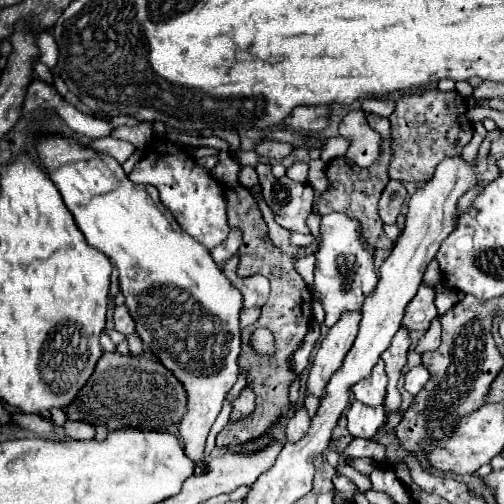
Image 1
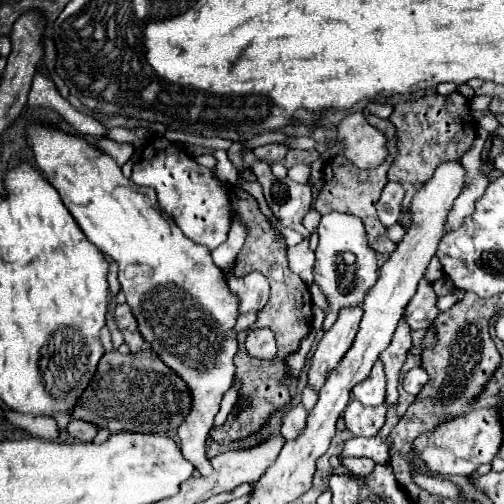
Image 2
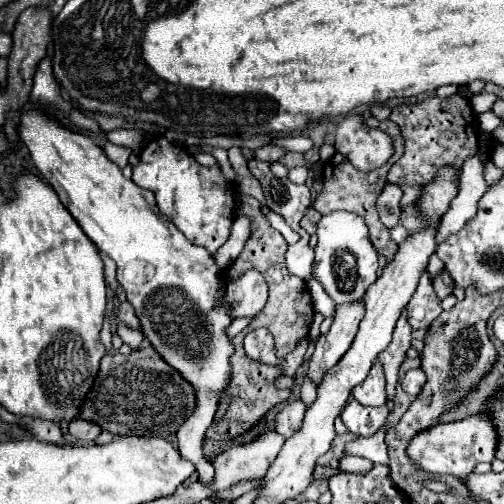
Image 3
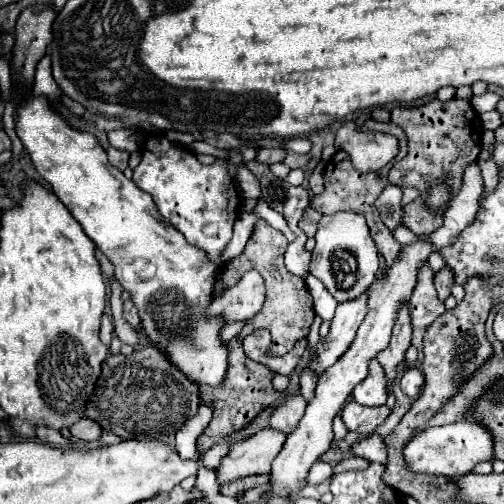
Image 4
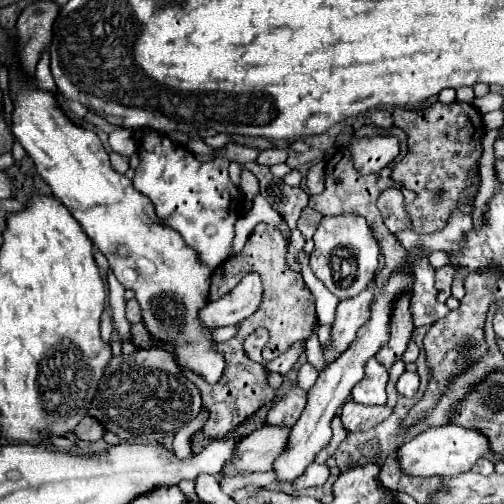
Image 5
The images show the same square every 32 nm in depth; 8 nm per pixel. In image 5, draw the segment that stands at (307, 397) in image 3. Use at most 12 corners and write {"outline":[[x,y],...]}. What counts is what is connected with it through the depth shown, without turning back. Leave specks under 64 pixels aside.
{"outline":[[308,362],[298,370],[298,384],[304,392],[316,382],[318,372]]}

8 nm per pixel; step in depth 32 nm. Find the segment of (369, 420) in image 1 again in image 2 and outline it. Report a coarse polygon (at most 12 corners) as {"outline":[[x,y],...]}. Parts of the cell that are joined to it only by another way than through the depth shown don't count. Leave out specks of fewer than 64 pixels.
{"outline":[[352,400],[344,422],[354,436],[374,436],[388,408]]}

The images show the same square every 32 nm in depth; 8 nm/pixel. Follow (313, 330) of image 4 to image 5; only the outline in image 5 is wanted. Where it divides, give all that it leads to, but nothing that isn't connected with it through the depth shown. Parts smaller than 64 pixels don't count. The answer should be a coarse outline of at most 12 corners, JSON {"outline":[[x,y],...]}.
{"outline":[[317,332],[306,341],[304,352],[318,372],[325,369]]}

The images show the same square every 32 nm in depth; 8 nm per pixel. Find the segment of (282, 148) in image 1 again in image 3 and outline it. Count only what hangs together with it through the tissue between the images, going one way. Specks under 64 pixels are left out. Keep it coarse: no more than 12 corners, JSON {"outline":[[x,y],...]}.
{"outline":[[262,146],[256,160],[280,162],[286,150],[280,146]]}

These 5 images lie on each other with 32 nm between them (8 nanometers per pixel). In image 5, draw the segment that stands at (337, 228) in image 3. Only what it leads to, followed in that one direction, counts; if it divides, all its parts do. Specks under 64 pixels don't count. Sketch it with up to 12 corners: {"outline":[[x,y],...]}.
{"outline":[[324,216],[310,266],[336,296],[356,296],[380,246],[362,216]]}

